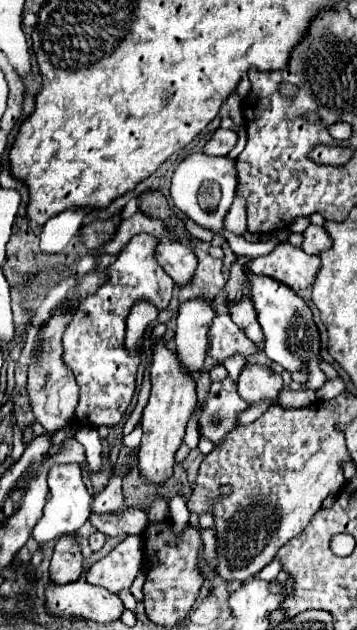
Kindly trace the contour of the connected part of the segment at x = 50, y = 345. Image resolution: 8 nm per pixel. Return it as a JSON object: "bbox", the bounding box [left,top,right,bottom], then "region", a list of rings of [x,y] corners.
{"bbox":[29,312,79,430],"region":[[[73,312],[65,314],[55,314],[37,334],[33,342],[33,352],[31,352],[31,364],[29,364],[29,398],[33,406],[35,420],[45,428],[45,430],[59,430],[63,426],[69,426],[73,420],[73,412],[79,400],[79,386],[71,374],[71,370],[63,364],[63,346],[61,346],[61,336],[67,324],[71,322]]]}

